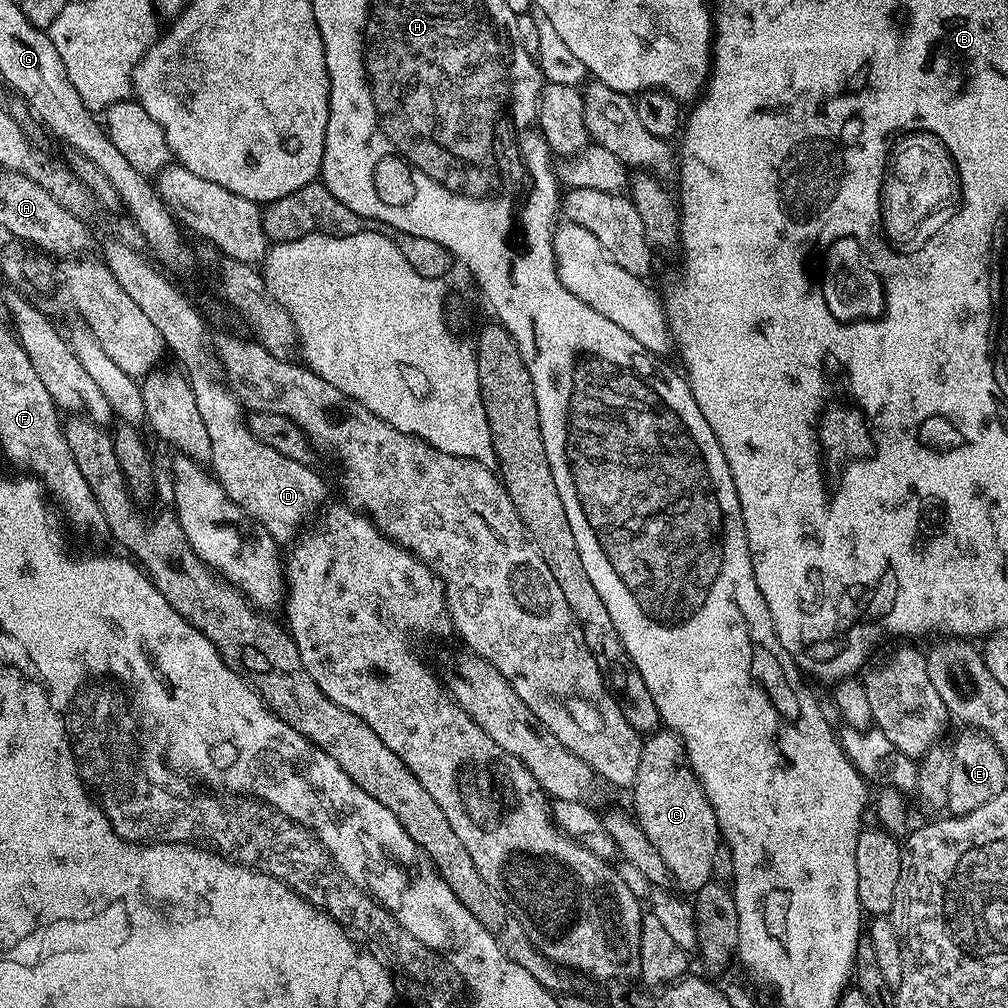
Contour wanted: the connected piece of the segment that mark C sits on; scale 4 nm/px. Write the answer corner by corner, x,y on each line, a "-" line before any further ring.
657,730
644,740
642,758
638,758
638,774
632,783
630,795
634,819
639,824
642,834
646,834
646,838
650,840
650,846
654,846
654,850
658,850
658,854
662,856
662,862
666,862
671,883
677,884
681,888
679,889
681,893
697,893
702,886
706,886
712,880
714,854
722,847
722,837
718,818
698,778
688,765
688,758
684,755
684,743
674,732

